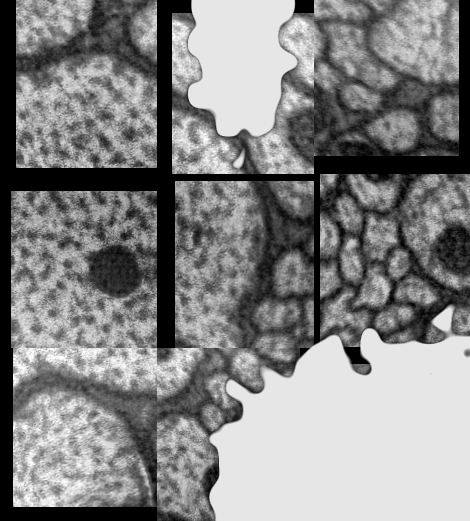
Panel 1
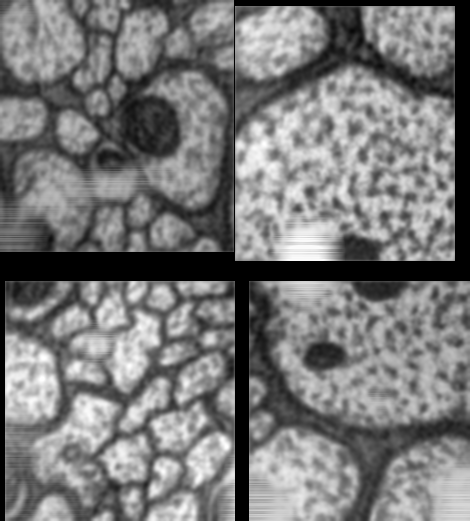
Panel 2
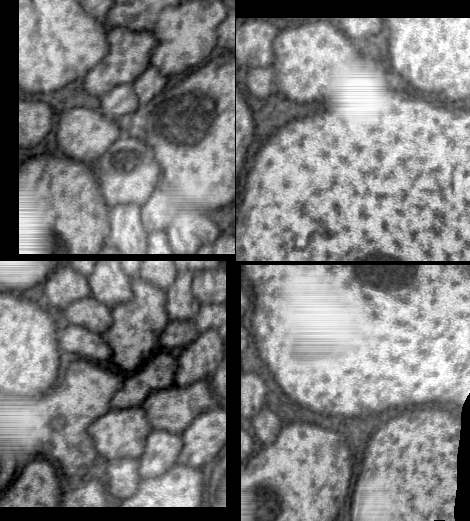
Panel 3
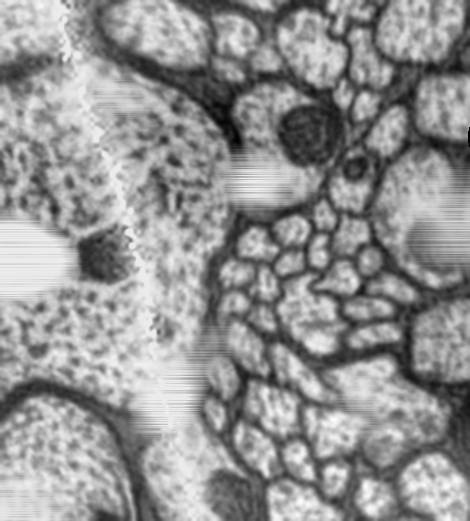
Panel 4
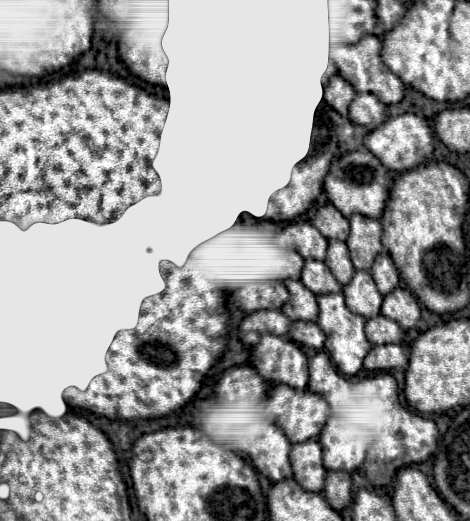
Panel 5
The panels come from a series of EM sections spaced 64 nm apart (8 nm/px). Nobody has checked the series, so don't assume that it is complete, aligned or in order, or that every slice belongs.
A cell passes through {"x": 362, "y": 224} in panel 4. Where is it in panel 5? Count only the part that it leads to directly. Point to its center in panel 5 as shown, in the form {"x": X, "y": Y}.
{"x": 366, "y": 242}

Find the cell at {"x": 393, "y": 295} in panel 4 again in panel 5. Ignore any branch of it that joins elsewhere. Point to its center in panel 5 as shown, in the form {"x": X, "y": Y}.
{"x": 399, "y": 307}

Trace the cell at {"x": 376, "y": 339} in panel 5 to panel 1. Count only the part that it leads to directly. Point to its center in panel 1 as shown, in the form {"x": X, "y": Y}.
{"x": 392, "y": 318}

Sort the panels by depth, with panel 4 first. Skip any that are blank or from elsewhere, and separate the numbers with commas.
4, 1, 2, 3, 5

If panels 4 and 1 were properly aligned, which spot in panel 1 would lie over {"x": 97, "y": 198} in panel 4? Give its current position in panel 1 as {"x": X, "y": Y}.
{"x": 106, "y": 216}

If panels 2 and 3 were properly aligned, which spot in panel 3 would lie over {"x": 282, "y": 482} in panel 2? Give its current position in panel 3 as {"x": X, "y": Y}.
{"x": 291, "y": 484}

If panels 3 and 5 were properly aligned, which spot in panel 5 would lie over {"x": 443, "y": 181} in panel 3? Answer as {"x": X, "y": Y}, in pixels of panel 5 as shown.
{"x": 45, "y": 156}

